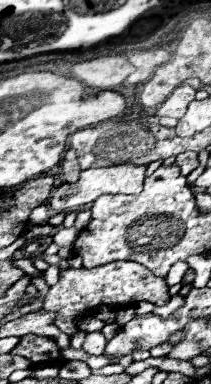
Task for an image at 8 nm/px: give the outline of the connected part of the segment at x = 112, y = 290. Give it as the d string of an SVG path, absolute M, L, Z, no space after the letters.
M109 262L105 266L97 268L67 268L61 272L61 278L55 286L49 288L45 296L45 310L57 312L55 326L65 334L75 334L77 328L73 324L73 318L79 312L91 312L93 308L107 304L107 306L135 306L135 302L153 302L157 306L167 304L169 300L169 286L165 284L165 278L153 276L145 266L137 262Z

